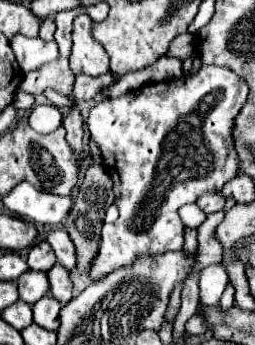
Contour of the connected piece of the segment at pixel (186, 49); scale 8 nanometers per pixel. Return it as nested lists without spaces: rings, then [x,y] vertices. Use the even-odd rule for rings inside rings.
[[[183,33],[183,35],[177,35],[171,45],[169,45],[169,55],[173,57],[179,57],[179,59],[185,59],[189,53],[193,53],[193,41],[195,37],[191,33]]]

